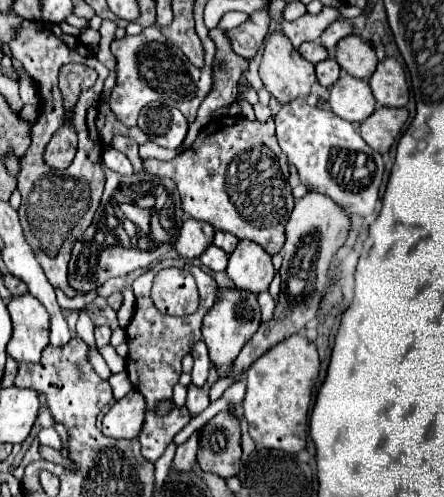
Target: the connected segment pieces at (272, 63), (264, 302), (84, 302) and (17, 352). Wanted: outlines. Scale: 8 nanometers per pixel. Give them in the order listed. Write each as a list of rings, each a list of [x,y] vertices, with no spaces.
[[[273,33],[269,37],[269,41],[265,43],[265,53],[261,59],[261,67],[259,67],[259,75],[261,81],[265,85],[265,89],[279,101],[279,103],[289,103],[293,99],[305,99],[311,93],[311,87],[317,83],[315,77],[315,65],[311,65],[309,61],[305,61],[297,49],[289,43],[289,39],[285,39],[285,35]]]
[[[269,291],[259,293],[259,305],[261,305],[261,311],[263,311],[263,317],[261,317],[261,319],[263,319],[263,321],[269,321],[271,315],[273,315],[273,307],[275,307],[273,297],[271,297]]]
[[[54,288],[56,299],[62,309],[81,309],[88,306],[96,297],[96,291],[89,291],[85,295],[77,294],[74,298],[68,298],[59,288]]]
[[[33,295],[13,297],[7,303],[7,311],[13,319],[13,337],[7,345],[7,353],[17,361],[37,363],[41,351],[49,343],[49,313]]]

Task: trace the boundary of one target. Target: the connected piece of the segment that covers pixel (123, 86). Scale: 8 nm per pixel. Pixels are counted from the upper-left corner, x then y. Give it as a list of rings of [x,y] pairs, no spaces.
[[[157,25],[143,29],[135,37],[125,35],[123,39],[115,39],[111,43],[111,53],[117,61],[115,65],[117,83],[113,87],[109,105],[115,117],[127,127],[137,125],[137,115],[141,107],[145,107],[151,101],[177,105],[177,109],[191,123],[197,115],[199,105],[213,89],[213,67],[209,65],[203,71],[197,71],[197,67],[193,67],[189,59],[185,59],[183,51],[163,37]]]

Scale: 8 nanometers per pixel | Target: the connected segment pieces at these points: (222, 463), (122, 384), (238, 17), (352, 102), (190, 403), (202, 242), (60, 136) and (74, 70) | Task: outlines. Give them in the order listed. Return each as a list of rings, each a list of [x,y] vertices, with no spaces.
[[[229,411],[217,413],[199,431],[197,463],[203,471],[223,479],[233,477],[241,467],[241,427],[239,417]]]
[[[121,371],[121,373],[111,373],[111,377],[109,377],[107,381],[109,381],[109,385],[113,387],[115,399],[123,399],[123,397],[133,389],[133,385],[131,385],[131,381],[129,381],[129,377],[127,377],[125,371]]]
[[[231,11],[231,13],[225,13],[225,15],[221,17],[219,27],[221,27],[221,29],[225,29],[225,31],[229,31],[229,29],[233,29],[233,27],[239,27],[239,25],[241,25],[241,23],[245,23],[247,19],[249,19],[249,15],[247,15],[247,13]]]
[[[345,71],[331,87],[329,105],[335,115],[351,123],[363,121],[375,111],[375,99],[369,83],[363,79],[353,79],[351,75],[345,75]]]
[[[211,365],[205,385],[201,385],[201,387],[197,387],[195,383],[187,385],[187,403],[185,403],[185,407],[189,409],[191,417],[195,417],[195,415],[199,415],[201,411],[207,409],[207,405],[209,405],[209,391],[211,391],[213,383],[219,381],[219,379],[221,379],[221,375],[219,375],[217,367]]]
[[[187,219],[181,227],[175,249],[181,257],[189,257],[189,259],[199,257],[205,251],[205,247],[213,243],[213,235],[215,235],[215,229],[209,227],[209,223]]]
[[[67,119],[59,131],[51,137],[43,157],[49,167],[65,169],[71,165],[75,151],[77,151],[77,133],[73,129],[73,123]]]
[[[69,63],[61,67],[58,76],[58,85],[64,99],[67,115],[71,117],[75,111],[75,103],[83,91],[93,87],[97,81],[97,73],[91,67]]]

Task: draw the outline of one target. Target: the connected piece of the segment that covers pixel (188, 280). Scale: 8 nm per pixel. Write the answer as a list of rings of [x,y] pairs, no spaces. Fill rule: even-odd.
[[[161,269],[155,275],[151,297],[167,315],[191,315],[199,305],[197,285],[187,269]]]

